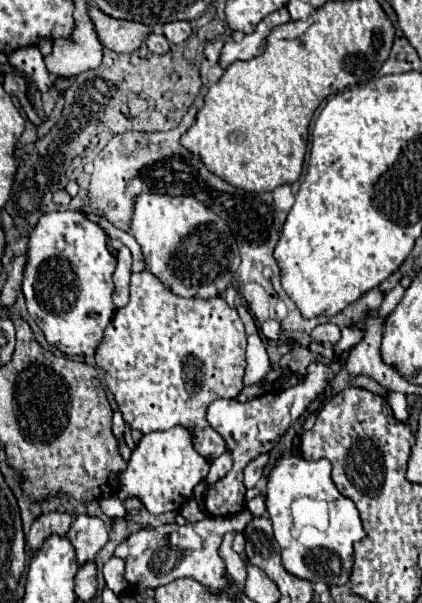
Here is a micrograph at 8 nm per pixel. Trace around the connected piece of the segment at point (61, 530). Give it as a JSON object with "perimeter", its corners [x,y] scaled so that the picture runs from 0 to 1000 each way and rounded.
{"perimeter":[[[121,849],[121,852],[92,856],[92,859],[78,866],[78,872],[73,872],[73,879],[69,879],[69,889],[64,889],[64,902],[69,902],[73,915],[83,919],[88,909],[97,909],[97,902],[102,902],[121,886],[159,889],[164,872],[168,872],[168,856],[164,856],[164,852]]]}

